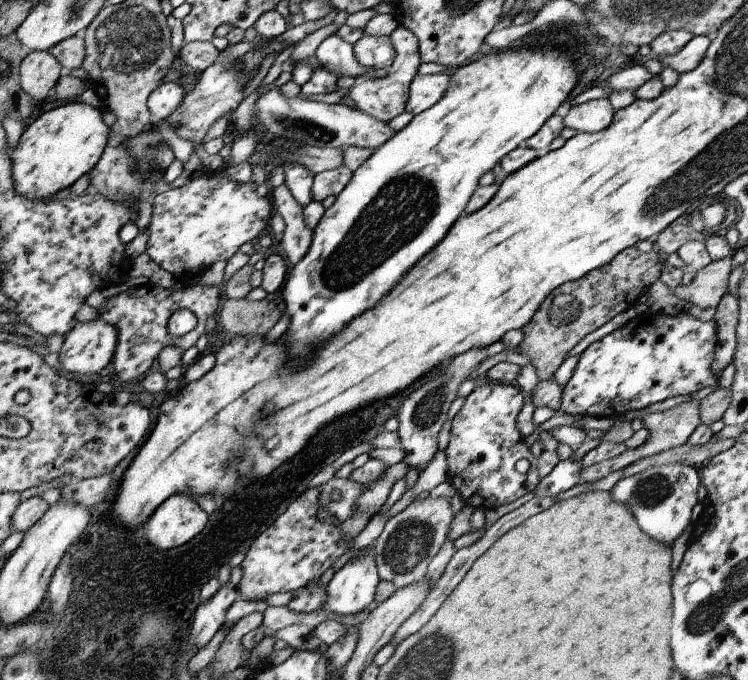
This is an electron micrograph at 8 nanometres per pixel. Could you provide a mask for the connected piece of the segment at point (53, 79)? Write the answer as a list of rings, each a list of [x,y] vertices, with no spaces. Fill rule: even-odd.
[[[32,51],[20,66],[20,87],[35,102],[42,102],[63,78],[63,65],[49,51]]]

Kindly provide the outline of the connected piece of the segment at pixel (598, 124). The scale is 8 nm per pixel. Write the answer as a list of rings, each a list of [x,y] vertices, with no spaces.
[[[608,99],[589,100],[572,106],[563,118],[563,124],[578,133],[598,133],[612,123],[614,108]]]

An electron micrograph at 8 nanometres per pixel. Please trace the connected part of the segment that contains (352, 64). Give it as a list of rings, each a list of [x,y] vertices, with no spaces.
[[[336,33],[323,40],[315,54],[330,73],[344,72],[346,77],[354,77],[362,76],[369,70],[356,62],[353,46]]]

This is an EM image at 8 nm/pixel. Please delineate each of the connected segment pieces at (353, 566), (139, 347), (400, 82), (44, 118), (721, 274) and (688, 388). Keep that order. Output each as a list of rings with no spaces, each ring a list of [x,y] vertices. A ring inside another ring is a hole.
[[[366,548],[360,556],[356,556],[356,558],[346,562],[332,576],[332,580],[330,580],[326,588],[326,602],[324,602],[324,606],[320,609],[343,616],[362,612],[374,602],[376,587],[380,581],[376,560],[374,560],[373,548]]]
[[[188,283],[188,288],[174,291],[172,288],[161,288],[148,284],[140,286],[140,288],[130,288],[114,298],[110,298],[99,309],[99,318],[119,330],[119,346],[116,348],[115,358],[112,360],[118,384],[143,379],[154,360],[166,348],[178,346],[186,351],[194,346],[199,337],[205,333],[208,318],[212,316],[217,318],[218,316],[222,301],[220,287],[220,284],[203,287],[198,283]],[[184,308],[196,316],[196,328],[180,338],[174,338],[168,332],[168,322],[174,312]]]
[[[399,25],[389,38],[396,56],[393,64],[388,68],[388,74],[384,78],[376,78],[375,81],[362,80],[359,82],[357,80],[344,95],[356,104],[356,108],[370,114],[372,118],[386,123],[406,111],[410,84],[416,78],[418,68],[423,63],[419,58],[418,38],[408,28]]]
[[[78,99],[42,114],[25,127],[18,146],[12,150],[12,174],[16,190],[29,198],[42,200],[48,196],[54,197],[64,188],[72,187],[78,178],[89,174],[97,166],[108,146],[110,127],[105,123],[103,114],[104,108],[94,108]]]
[[[727,257],[695,270],[694,280],[675,288],[674,295],[691,305],[696,304],[698,308],[715,308],[728,289],[731,265],[731,259]]]
[[[644,308],[623,328],[590,344],[580,354],[576,370],[564,387],[559,411],[570,415],[622,419],[628,412],[644,410],[666,398],[690,394],[710,386],[720,387],[722,372],[712,372],[712,362],[716,360],[714,358],[716,344],[718,344],[718,332],[713,319],[703,322],[689,313],[668,316]]]

